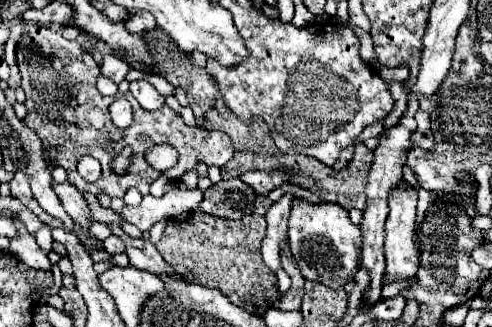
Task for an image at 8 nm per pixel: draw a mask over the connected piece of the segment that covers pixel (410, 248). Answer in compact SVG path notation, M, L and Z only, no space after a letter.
M401 182L397 192L391 194L391 200L389 200L389 216L387 216L387 224L385 224L385 232L387 232L387 238L385 238L387 268L385 268L385 274L383 274L383 286L391 284L391 282L409 280L411 276L415 276L415 272L419 268L419 248L413 244L415 206L417 206L417 190L413 186L409 186L407 182Z

